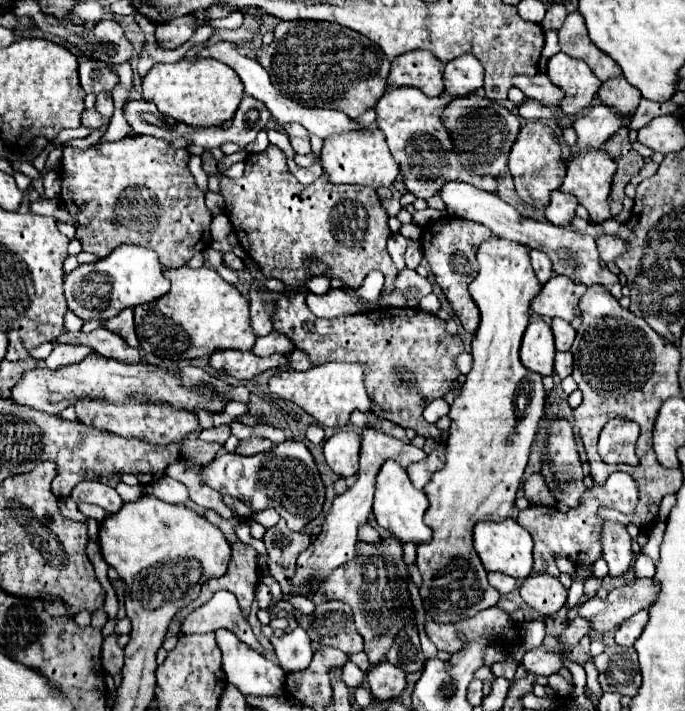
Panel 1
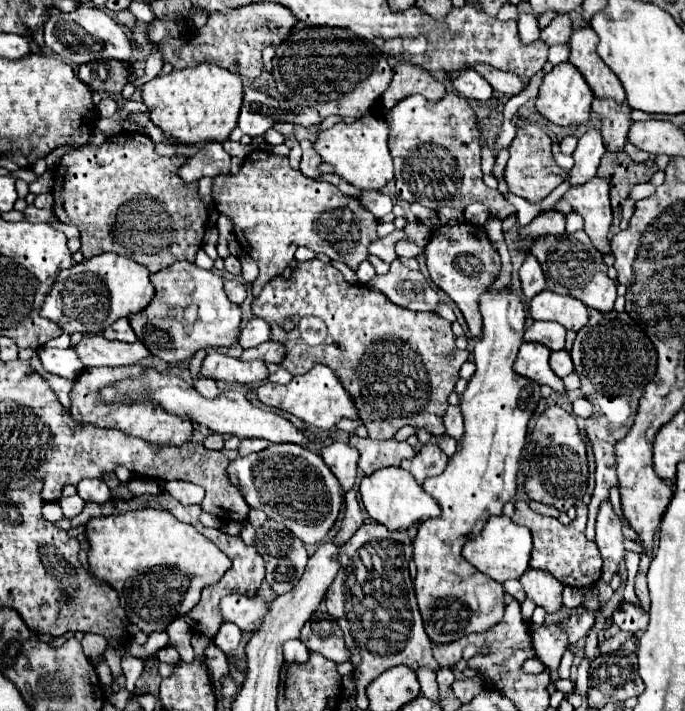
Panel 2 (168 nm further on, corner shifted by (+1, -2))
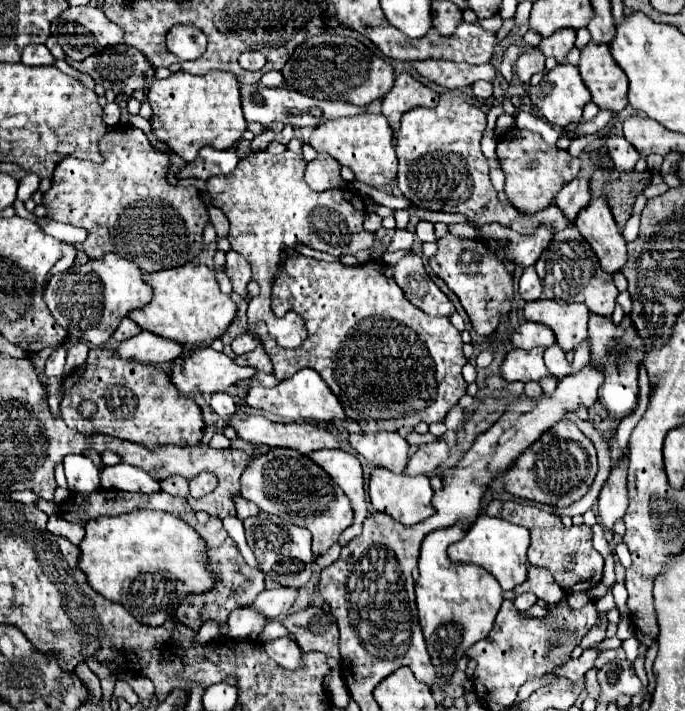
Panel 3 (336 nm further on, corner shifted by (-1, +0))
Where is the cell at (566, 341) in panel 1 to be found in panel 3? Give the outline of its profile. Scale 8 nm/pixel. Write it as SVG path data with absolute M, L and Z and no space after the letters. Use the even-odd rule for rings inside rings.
M525 322L517 330L511 330L509 336L511 336L513 346L521 348L521 350L531 350L533 346L547 348L547 346L555 344L553 332L547 326L537 324L537 322Z

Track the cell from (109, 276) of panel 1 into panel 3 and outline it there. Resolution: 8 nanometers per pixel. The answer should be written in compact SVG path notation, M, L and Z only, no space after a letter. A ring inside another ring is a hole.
M105 254L99 260L89 260L83 266L75 264L59 276L51 276L43 298L57 324L63 326L69 336L101 346L131 310L151 300L151 288L143 282L143 272L135 262L119 258L117 254Z

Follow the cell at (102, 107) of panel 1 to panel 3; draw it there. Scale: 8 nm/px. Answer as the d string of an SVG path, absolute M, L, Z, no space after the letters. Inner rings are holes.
M111 102L111 104L107 104L103 110L105 110L105 112L103 112L105 124L111 126L111 128L117 126L117 124L119 124L119 114L121 114L121 112L119 112L119 106L117 106L115 102Z

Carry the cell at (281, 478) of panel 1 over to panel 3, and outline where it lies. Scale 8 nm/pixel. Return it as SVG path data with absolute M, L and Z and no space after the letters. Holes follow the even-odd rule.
M271 448L267 454L253 458L241 476L241 496L255 502L263 512L287 518L291 524L307 528L313 534L313 554L325 554L339 534L353 524L351 500L329 478L329 474L313 464L307 456L289 448Z

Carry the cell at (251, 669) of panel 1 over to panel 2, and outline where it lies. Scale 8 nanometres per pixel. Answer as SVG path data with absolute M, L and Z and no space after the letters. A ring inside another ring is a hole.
M225 622L221 624L217 636L213 638L213 644L225 654L225 656L233 656L239 648L239 640L241 640L241 630L231 624L231 622Z

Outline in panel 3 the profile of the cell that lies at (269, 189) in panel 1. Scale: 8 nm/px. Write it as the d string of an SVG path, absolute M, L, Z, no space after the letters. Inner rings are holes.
M291 150L277 156L269 152L251 152L247 158L239 160L231 174L213 176L207 180L211 204L223 210L231 224L227 236L231 248L245 256L251 266L253 280L257 280L261 286L261 294L249 302L247 332L259 342L255 324L263 320L269 326L272 337L283 348L297 348L307 338L305 320L300 315L289 311L284 317L275 318L269 308L269 284L273 284L273 278L279 272L283 250L293 248L295 242L303 242L305 246L333 254L335 258L347 254L355 256L359 264L363 264L369 260L369 250L373 248L375 240L375 236L363 228L363 200L349 190L311 190L303 178L305 164L307 160Z

